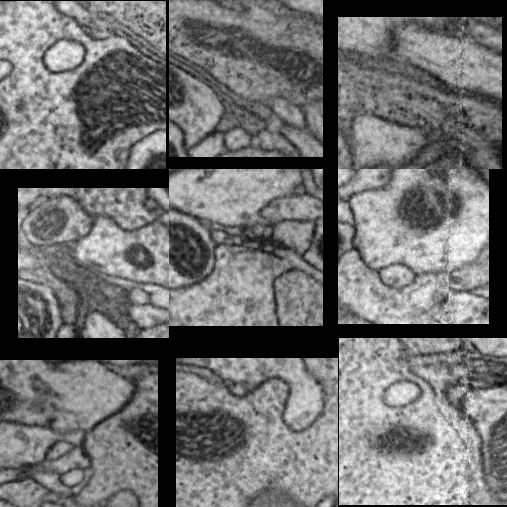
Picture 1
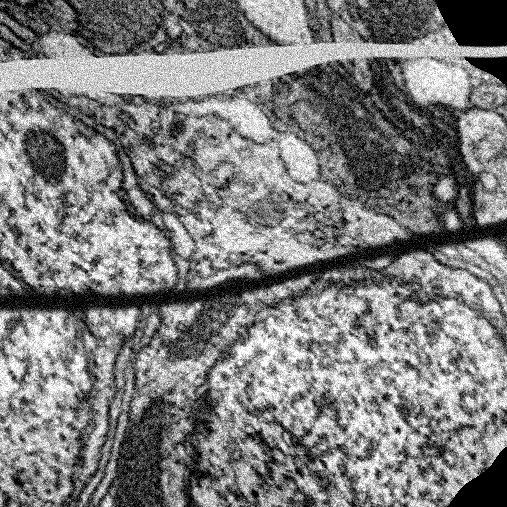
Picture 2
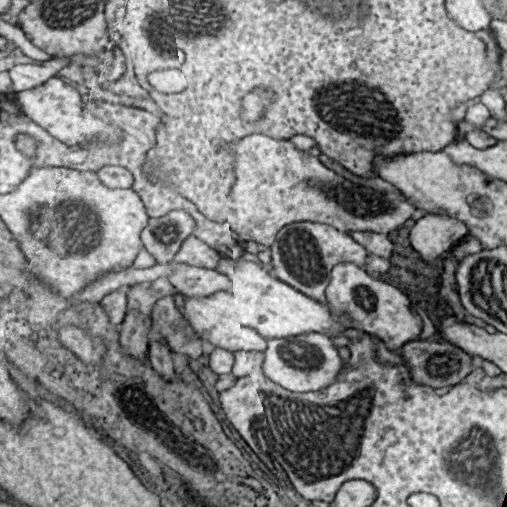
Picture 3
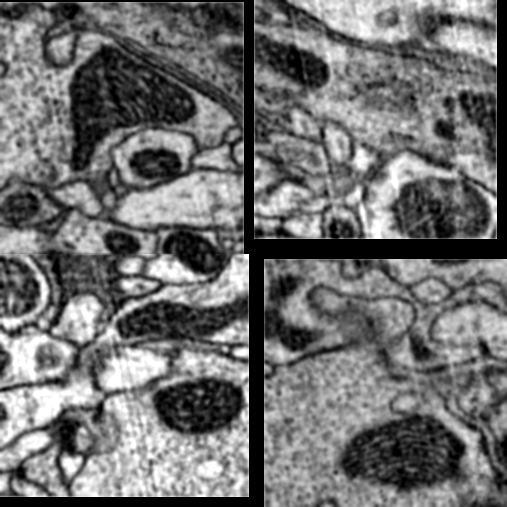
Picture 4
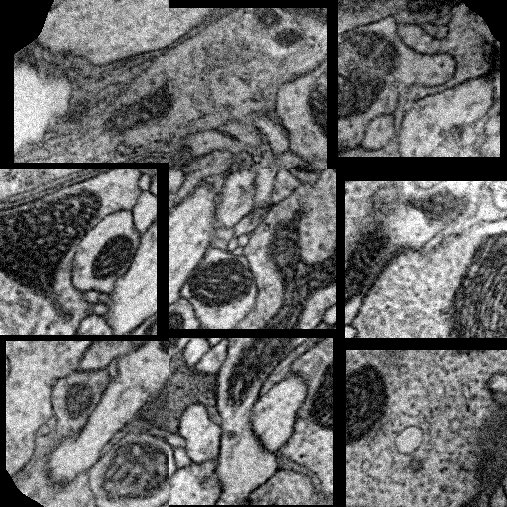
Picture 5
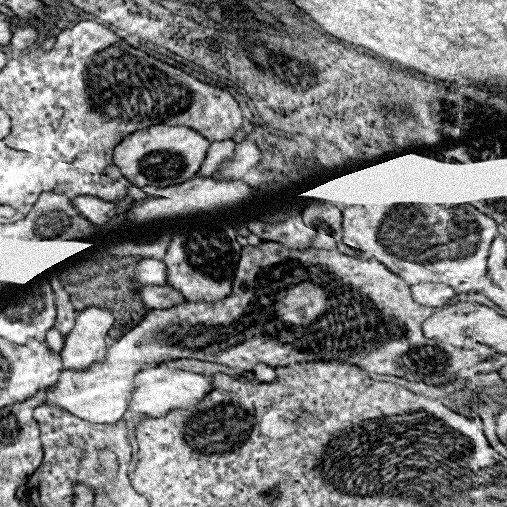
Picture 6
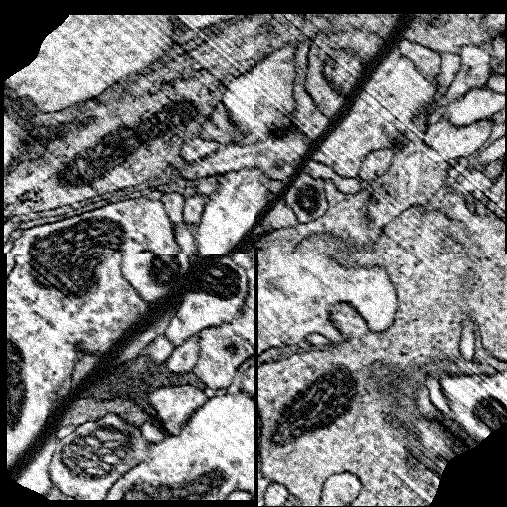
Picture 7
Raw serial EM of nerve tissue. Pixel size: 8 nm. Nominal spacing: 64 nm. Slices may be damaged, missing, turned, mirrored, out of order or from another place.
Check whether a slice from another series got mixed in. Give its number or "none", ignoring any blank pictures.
2

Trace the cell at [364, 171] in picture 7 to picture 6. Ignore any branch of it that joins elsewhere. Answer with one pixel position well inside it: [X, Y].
[433, 295]

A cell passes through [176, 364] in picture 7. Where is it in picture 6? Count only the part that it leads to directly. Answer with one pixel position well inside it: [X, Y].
[152, 297]

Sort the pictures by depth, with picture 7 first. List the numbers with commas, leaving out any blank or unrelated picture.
7, 1, 3, 4, 5, 6

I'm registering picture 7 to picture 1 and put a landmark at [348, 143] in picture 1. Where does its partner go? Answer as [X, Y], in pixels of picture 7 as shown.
[240, 118]

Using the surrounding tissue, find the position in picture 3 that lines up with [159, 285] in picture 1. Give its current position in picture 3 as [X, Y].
[361, 269]

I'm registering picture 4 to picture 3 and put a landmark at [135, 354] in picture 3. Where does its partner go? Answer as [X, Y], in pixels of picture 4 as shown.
[326, 113]

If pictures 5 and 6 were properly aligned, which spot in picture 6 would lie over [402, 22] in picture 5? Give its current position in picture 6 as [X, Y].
[500, 234]

